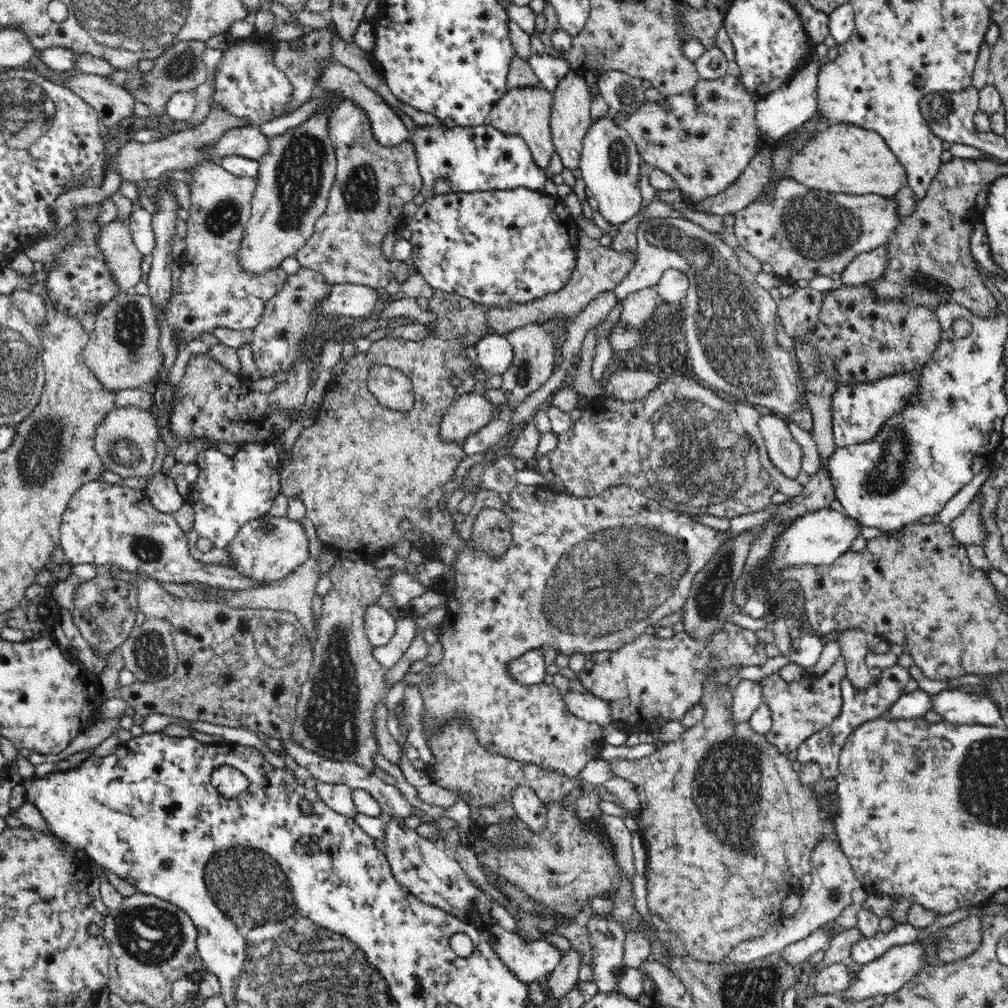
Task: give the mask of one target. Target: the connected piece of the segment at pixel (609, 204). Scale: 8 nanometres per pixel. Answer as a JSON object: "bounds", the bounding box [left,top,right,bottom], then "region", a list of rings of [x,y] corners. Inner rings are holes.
{"bounds":[578,112,642,224],"region":[[[610,112],[598,120],[593,120],[582,142],[578,167],[588,190],[598,201],[600,214],[608,222],[622,224],[640,212],[642,197],[640,189],[636,187],[636,180],[642,162],[632,137],[616,123],[613,113]]]}

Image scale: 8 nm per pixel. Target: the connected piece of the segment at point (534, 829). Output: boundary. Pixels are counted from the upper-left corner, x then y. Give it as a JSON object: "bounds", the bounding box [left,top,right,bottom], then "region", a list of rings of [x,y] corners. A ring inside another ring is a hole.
{"bounds":[512,786,548,834],"region":[[[519,786],[512,791],[512,805],[533,834],[544,834],[548,827],[548,809],[538,795],[528,787]]]}

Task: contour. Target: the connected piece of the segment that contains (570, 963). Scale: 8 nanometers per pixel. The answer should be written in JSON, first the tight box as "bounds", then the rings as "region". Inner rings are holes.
{"bounds":[546,949,580,1002],"region":[[[571,949],[566,956],[562,957],[554,970],[548,974],[546,984],[546,987],[548,987],[548,990],[546,990],[547,998],[554,1002],[559,1002],[561,998],[568,994],[570,989],[578,988],[580,965],[580,954],[574,949]]]}

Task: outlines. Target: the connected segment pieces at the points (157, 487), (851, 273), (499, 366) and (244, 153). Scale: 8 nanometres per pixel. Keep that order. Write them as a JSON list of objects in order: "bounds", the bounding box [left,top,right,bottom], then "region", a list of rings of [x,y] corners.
[{"bounds":[144,473,186,516],"region":[[[162,473],[156,474],[150,480],[144,493],[158,511],[174,516],[182,503],[186,502],[185,498],[178,492],[174,480],[169,475],[165,476]]]},{"bounds":[838,245,888,286],"region":[[[885,245],[878,246],[870,252],[859,253],[840,272],[838,284],[853,286],[874,281],[884,274],[886,264],[888,264],[888,255]]]},{"bounds":[472,333,514,376],"region":[[[495,333],[486,334],[472,350],[479,368],[488,376],[503,376],[514,359],[513,347],[508,340]]]},{"bounds":[211,128,271,162],"region":[[[232,128],[223,133],[211,150],[211,156],[219,160],[224,156],[236,155],[259,162],[264,155],[269,155],[270,141],[271,137],[264,135],[259,128]]]}]

